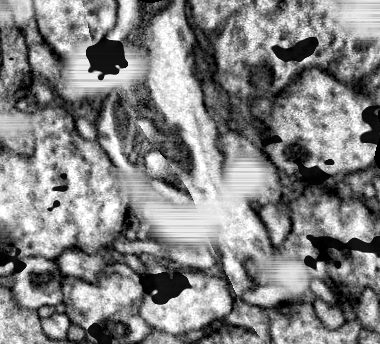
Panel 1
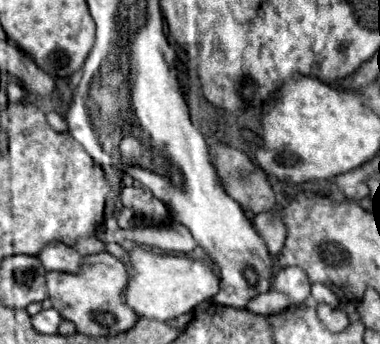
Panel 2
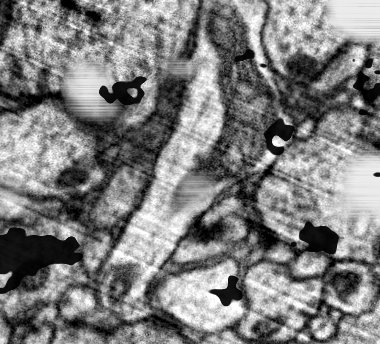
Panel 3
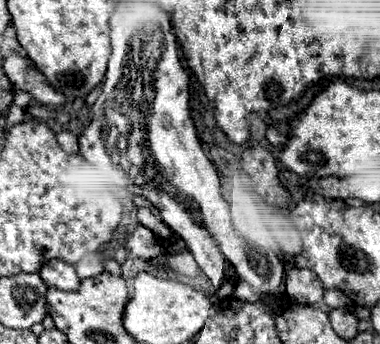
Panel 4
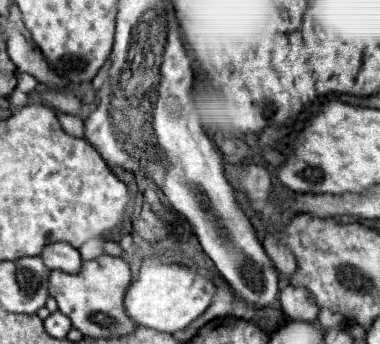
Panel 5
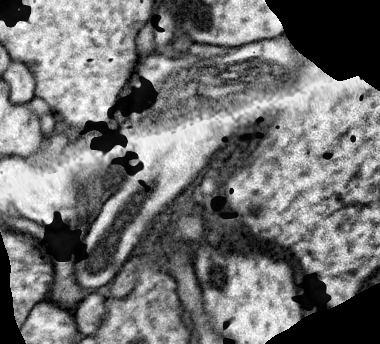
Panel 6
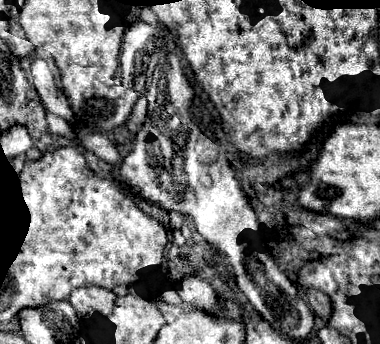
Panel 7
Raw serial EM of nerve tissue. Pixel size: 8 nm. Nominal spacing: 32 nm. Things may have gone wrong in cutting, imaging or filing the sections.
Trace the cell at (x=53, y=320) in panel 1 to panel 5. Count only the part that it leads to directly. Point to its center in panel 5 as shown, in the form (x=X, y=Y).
(x=57, y=325)

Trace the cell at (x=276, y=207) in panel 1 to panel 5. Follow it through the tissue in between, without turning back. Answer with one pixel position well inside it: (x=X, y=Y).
(x=283, y=259)

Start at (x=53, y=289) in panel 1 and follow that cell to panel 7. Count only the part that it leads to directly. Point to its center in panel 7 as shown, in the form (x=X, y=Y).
(x=54, y=331)

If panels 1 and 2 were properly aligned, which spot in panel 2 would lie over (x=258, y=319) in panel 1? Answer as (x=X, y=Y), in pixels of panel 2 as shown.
(x=263, y=327)

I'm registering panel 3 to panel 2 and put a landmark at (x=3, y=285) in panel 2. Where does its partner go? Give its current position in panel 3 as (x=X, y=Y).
(x=365, y=289)

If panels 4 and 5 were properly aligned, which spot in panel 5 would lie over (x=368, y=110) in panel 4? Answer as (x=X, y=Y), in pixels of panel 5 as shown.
(x=363, y=127)

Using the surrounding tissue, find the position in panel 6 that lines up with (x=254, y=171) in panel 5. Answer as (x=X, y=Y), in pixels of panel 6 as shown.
(x=195, y=220)

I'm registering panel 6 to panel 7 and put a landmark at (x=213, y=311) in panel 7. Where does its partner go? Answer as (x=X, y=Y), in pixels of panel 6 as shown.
(x=73, y=187)

